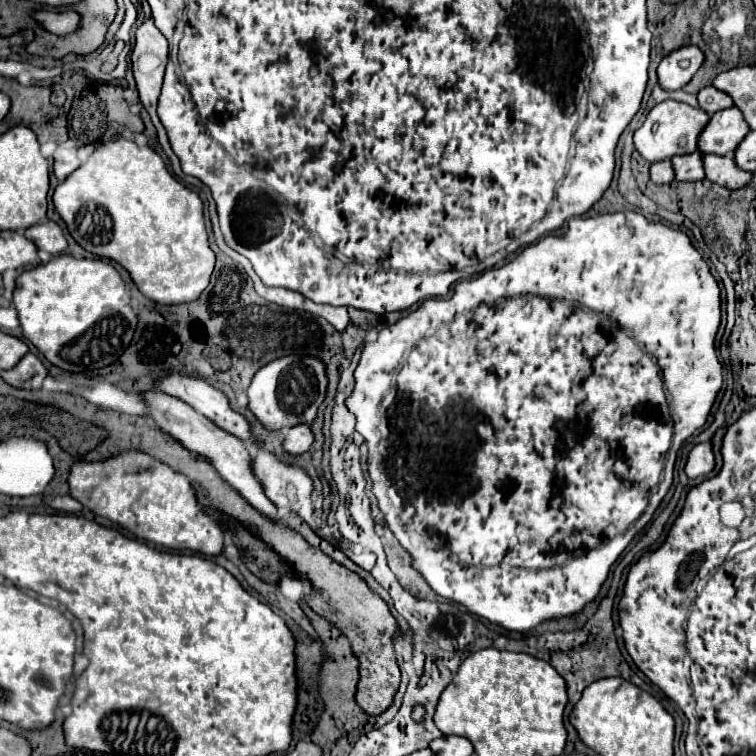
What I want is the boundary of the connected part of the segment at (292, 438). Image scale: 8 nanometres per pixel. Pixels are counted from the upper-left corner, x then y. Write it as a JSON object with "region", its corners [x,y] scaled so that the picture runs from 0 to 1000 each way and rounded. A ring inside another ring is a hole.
{"region":[[[390,562],[377,573],[377,583],[374,583],[374,594],[380,602],[401,602],[409,597],[414,586],[414,573],[409,562]]]}

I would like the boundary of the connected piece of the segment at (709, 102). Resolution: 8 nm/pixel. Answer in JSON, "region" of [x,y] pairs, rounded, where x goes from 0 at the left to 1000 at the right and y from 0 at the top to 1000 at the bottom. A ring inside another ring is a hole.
{"region":[[[933,115],[933,118],[927,118],[925,126],[922,126],[922,131],[925,131],[927,144],[938,147],[940,152],[946,152],[948,147],[970,142],[970,131],[962,123],[954,123],[948,115]]]}

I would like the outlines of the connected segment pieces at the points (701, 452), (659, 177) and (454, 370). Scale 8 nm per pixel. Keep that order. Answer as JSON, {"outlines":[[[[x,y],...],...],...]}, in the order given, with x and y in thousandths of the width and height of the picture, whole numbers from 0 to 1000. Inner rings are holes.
{"outlines":[[[[925,586],[911,599],[911,607],[909,607],[909,615],[906,615],[906,626],[914,634],[919,634],[919,631],[927,631],[927,628],[938,628],[943,620],[946,620],[946,602],[943,602],[940,586]]],[[[885,210],[861,218],[861,239],[864,242],[877,245],[877,242],[888,242],[890,237],[893,237],[893,226],[890,226],[890,218]]],[[[840,279],[761,287],[745,311],[726,311],[694,327],[665,353],[652,353],[631,369],[604,374],[599,393],[560,401],[552,411],[501,438],[496,451],[483,454],[467,493],[470,512],[456,528],[456,538],[472,552],[470,567],[483,578],[488,594],[485,620],[501,673],[522,713],[541,729],[546,753],[560,761],[578,787],[615,800],[620,811],[642,816],[671,835],[687,837],[726,819],[763,813],[792,787],[808,747],[864,687],[866,673],[890,639],[896,597],[909,578],[935,560],[948,520],[956,512],[956,483],[946,467],[946,446],[954,427],[951,390],[951,377],[938,361],[935,345],[903,306],[858,292]],[[573,483],[578,483],[578,493],[594,493],[594,504],[589,499],[578,504]],[[597,573],[615,573],[615,578],[597,578]],[[589,594],[597,599],[594,607],[589,607]],[[607,594],[628,594],[626,612],[615,604],[607,612]]]]}

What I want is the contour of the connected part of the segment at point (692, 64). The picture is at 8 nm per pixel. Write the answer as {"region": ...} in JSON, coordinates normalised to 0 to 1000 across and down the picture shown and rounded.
{"region":[[[911,60],[911,62],[901,62],[890,67],[874,81],[869,91],[872,112],[880,120],[903,118],[914,107],[914,102],[927,91],[930,81],[933,81],[933,73],[925,62]]]}

